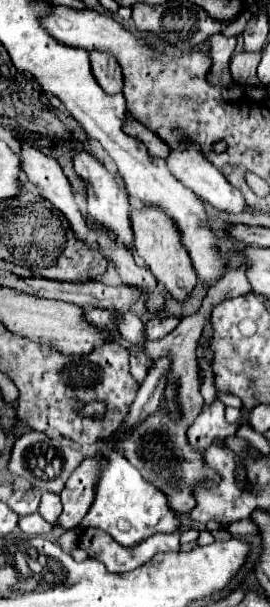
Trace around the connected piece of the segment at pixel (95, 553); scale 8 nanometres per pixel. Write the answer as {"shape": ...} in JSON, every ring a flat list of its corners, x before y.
{"shape":[[87,529,81,535,79,547,87,549,91,559,97,559,101,563,105,563,105,567,113,573,125,573,131,569,137,569,141,565,145,565,147,561,153,559,153,555,161,553,161,551,177,551,179,549,179,533,157,533,153,537,149,537,149,541,143,541,141,545,133,547,133,549,121,549,121,545,117,545,113,541,113,537,109,537,107,533,101,533,101,529]]}

